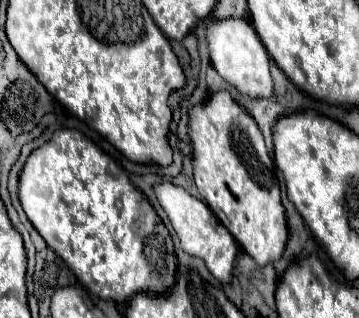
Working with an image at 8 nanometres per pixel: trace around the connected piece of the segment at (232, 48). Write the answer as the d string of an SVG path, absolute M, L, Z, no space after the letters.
M244 18L214 20L206 30L206 44L212 66L228 84L236 86L246 96L270 96L272 92L270 56L252 24L248 24L248 20Z

